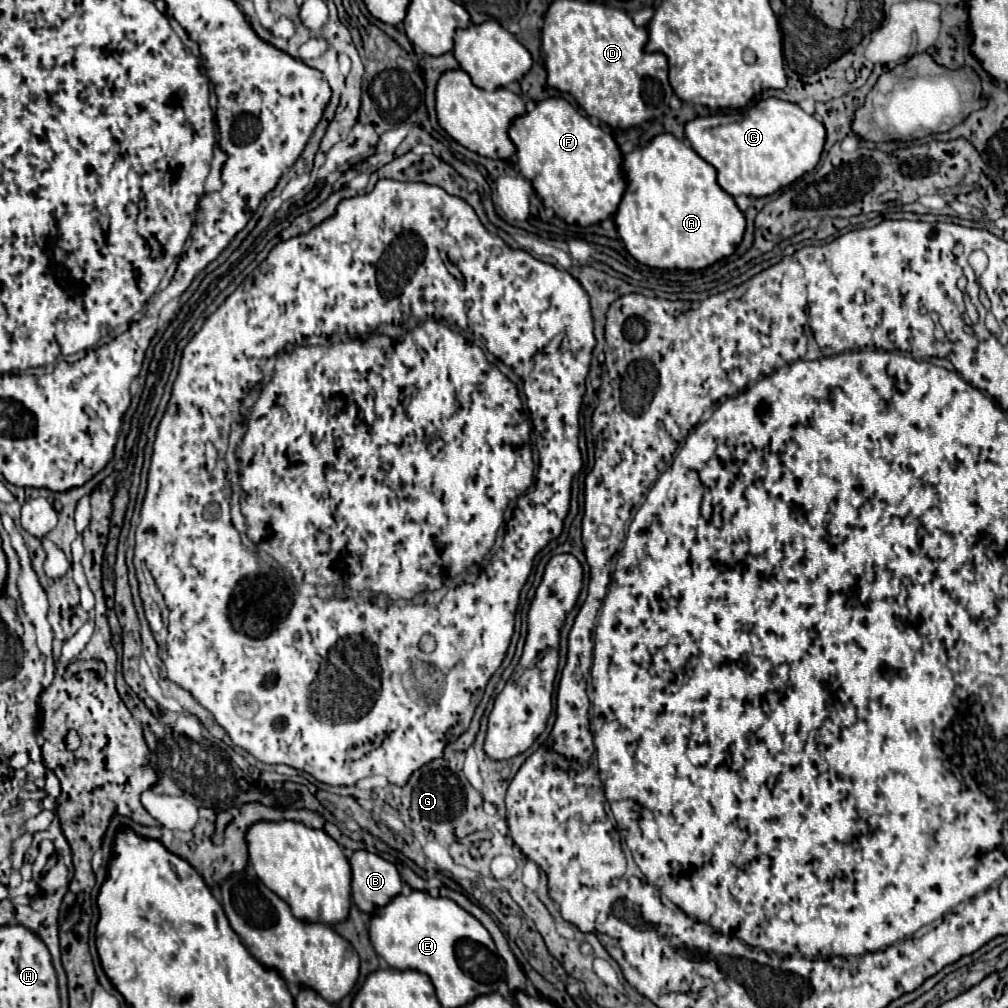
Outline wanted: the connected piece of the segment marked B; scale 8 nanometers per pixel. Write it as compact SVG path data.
M355 851L349 863L353 869L353 901L359 911L371 915L401 893L401 877L393 863L367 851Z

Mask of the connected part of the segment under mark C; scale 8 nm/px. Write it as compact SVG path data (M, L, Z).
M771 97L743 113L697 117L685 125L685 137L717 169L717 181L729 195L767 197L817 167L825 145L825 127L799 105Z

